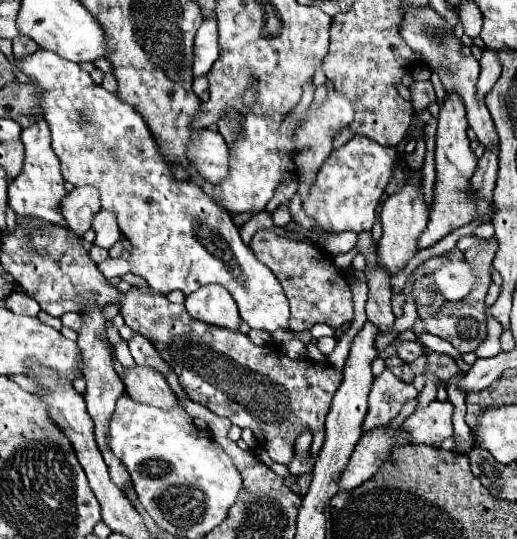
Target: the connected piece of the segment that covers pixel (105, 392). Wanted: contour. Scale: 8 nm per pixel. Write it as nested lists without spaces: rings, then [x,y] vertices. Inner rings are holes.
[[[85,308],[81,312],[81,318],[83,318],[83,328],[79,332],[77,346],[79,346],[79,354],[81,354],[81,370],[83,370],[83,376],[87,380],[87,390],[85,390],[87,412],[89,412],[89,416],[95,422],[95,440],[97,440],[97,446],[99,446],[107,466],[109,466],[111,480],[113,480],[113,484],[117,484],[127,494],[131,490],[129,472],[123,466],[123,462],[119,462],[115,458],[115,454],[111,452],[109,438],[107,438],[107,434],[109,434],[109,420],[111,420],[111,414],[115,410],[115,402],[125,392],[125,386],[123,386],[121,378],[117,376],[117,372],[113,370],[113,362],[111,362],[111,354],[109,354],[107,342],[101,338],[101,332],[105,332],[105,328],[107,328],[107,322],[105,322],[105,318],[101,314],[101,308]]]

